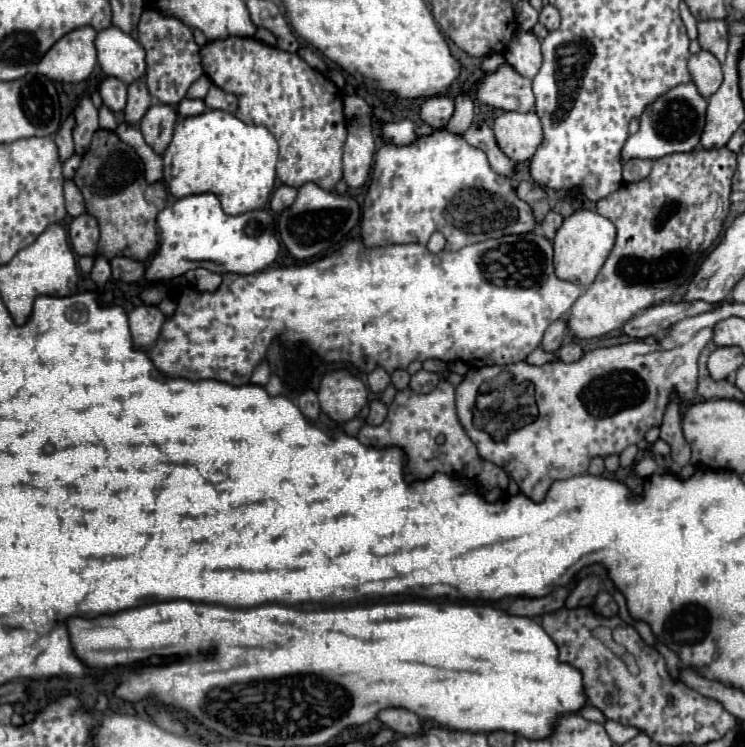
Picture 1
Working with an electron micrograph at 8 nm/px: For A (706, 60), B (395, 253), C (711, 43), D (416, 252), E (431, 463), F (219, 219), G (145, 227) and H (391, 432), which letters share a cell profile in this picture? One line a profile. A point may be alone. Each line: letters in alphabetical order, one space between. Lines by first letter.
A
B D
C
E H
F
G

